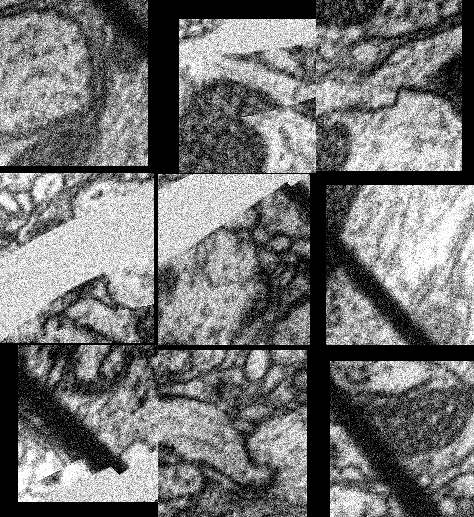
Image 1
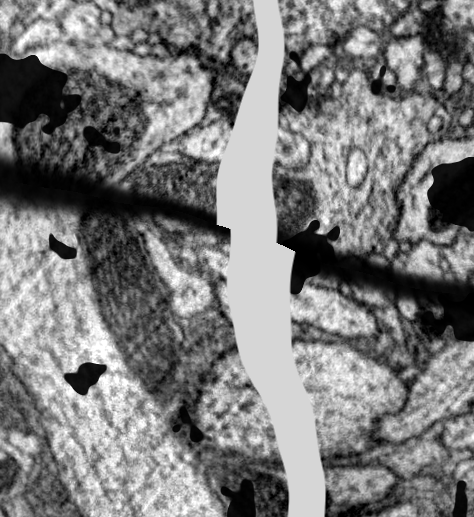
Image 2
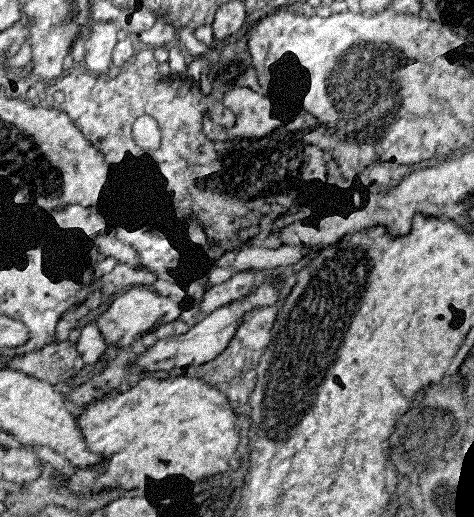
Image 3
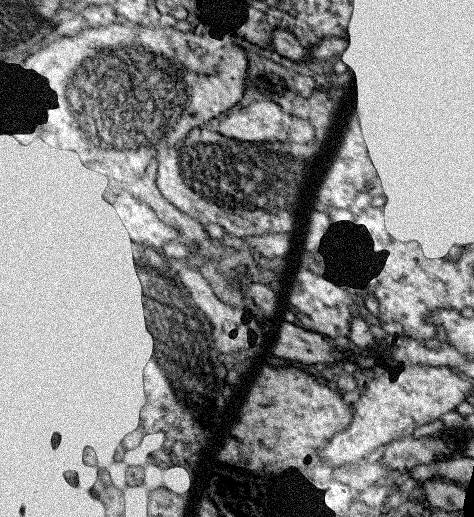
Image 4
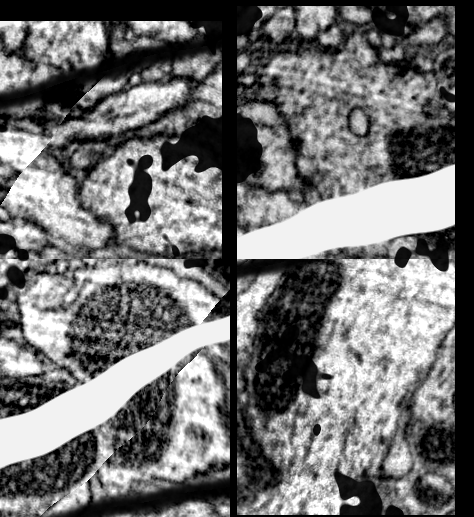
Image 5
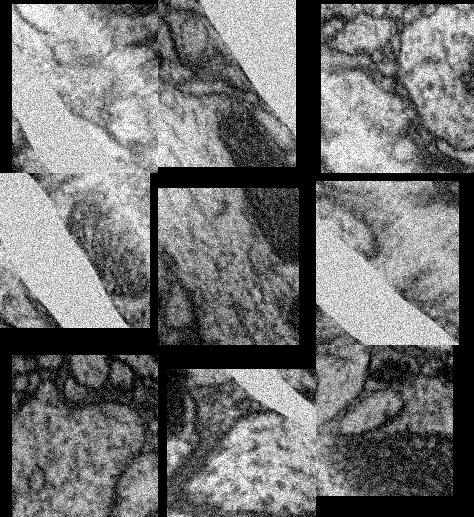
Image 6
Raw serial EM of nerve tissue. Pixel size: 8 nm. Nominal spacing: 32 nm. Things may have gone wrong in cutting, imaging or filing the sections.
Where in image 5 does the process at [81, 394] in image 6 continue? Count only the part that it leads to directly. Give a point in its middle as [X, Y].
[330, 40]

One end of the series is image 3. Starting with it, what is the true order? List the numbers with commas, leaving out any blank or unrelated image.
3, 1, 2, 4, 5, 6

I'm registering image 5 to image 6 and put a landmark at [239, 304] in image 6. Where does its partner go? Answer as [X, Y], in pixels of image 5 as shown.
[334, 456]

